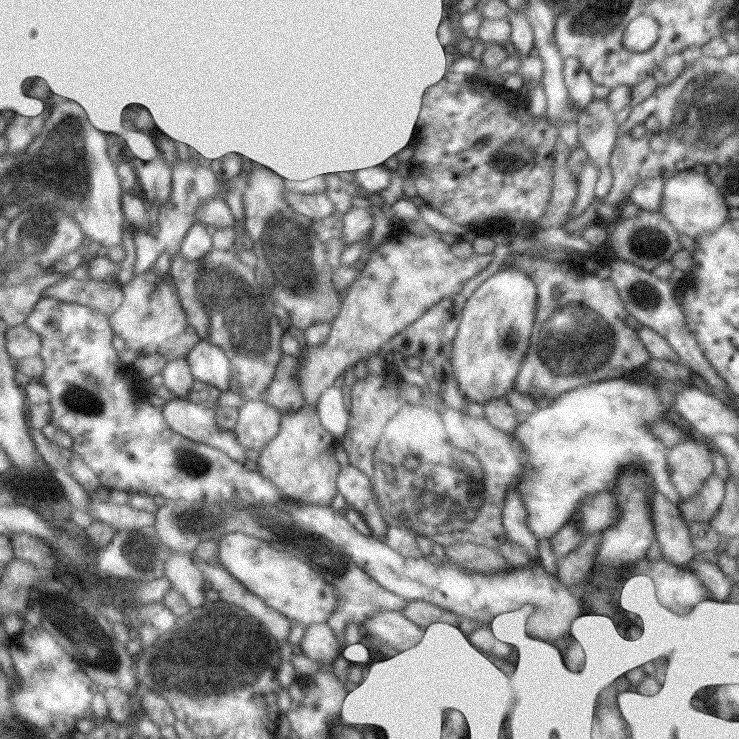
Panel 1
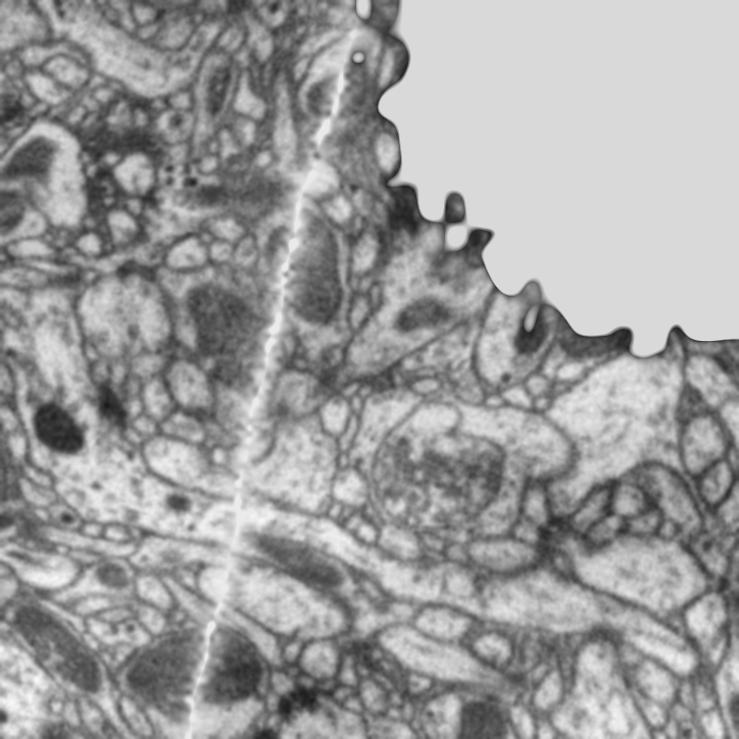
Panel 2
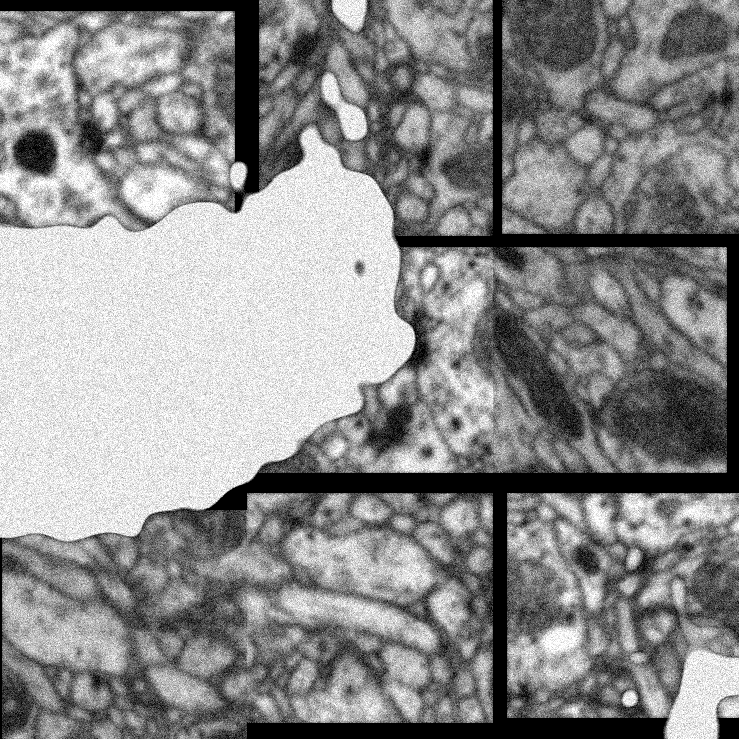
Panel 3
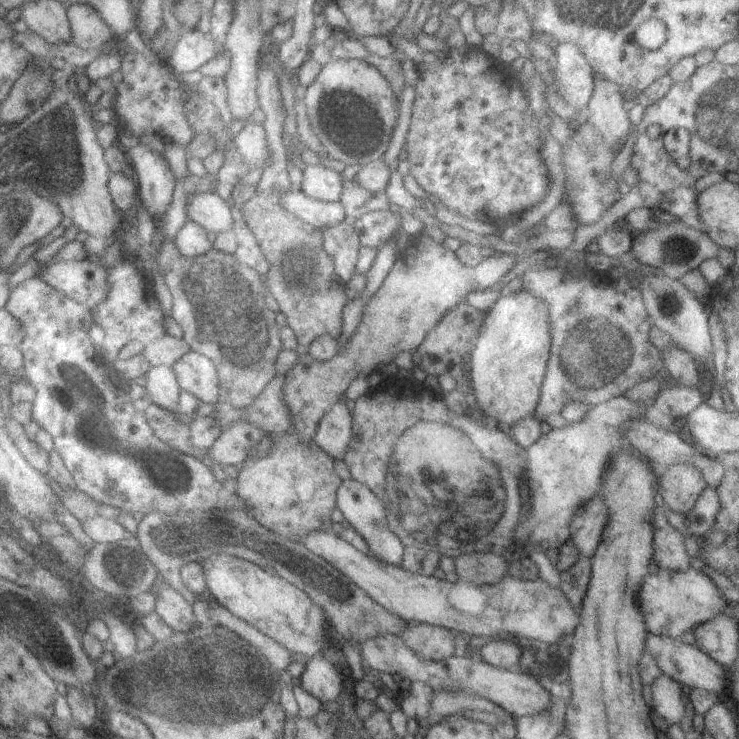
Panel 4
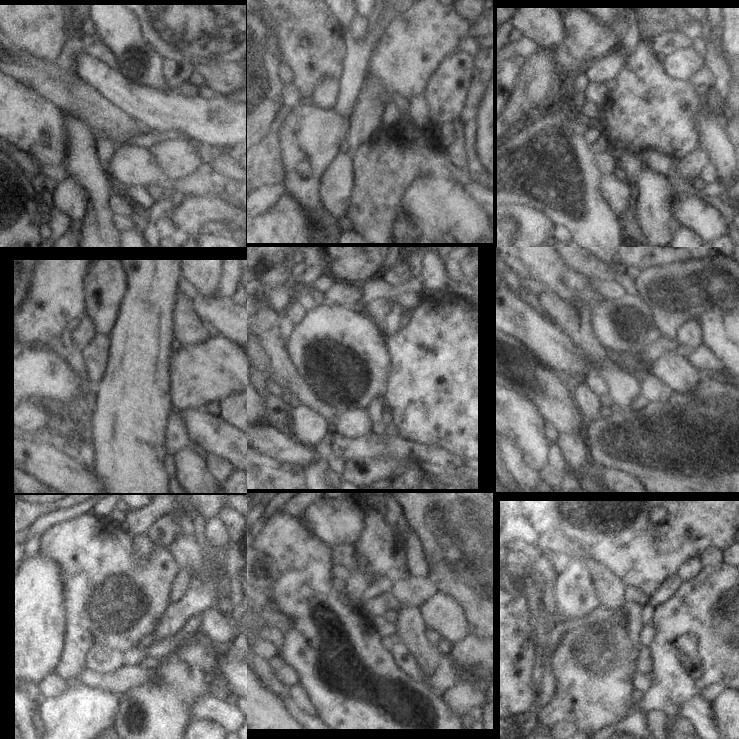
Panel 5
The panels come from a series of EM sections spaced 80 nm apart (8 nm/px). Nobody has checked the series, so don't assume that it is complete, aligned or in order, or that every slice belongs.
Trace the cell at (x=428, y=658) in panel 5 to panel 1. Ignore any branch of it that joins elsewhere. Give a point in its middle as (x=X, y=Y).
(x=179, y=376)

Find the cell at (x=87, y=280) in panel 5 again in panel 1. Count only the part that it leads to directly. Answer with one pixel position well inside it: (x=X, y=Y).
(x=597, y=513)

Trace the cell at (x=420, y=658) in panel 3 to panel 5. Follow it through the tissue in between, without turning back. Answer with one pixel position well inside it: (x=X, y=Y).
(x=191, y=473)

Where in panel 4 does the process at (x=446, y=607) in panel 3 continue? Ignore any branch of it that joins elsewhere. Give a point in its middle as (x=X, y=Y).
(x=720, y=639)

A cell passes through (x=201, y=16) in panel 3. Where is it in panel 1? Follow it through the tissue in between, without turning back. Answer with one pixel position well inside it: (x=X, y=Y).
(x=198, y=244)

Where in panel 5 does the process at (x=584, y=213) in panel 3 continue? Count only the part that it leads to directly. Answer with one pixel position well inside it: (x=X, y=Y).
(x=119, y=29)

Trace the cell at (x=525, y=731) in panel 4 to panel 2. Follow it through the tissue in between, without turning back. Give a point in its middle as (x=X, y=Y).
(x=548, y=693)

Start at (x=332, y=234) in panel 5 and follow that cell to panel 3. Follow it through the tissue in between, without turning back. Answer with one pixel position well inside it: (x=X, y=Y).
(x=549, y=189)

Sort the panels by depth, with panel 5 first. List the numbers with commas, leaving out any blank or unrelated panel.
5, 4, 1, 2, 3

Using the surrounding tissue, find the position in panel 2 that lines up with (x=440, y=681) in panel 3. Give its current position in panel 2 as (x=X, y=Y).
(x=682, y=693)

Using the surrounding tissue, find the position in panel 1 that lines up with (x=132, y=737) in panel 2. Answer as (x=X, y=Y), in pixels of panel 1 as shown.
(x=157, y=721)

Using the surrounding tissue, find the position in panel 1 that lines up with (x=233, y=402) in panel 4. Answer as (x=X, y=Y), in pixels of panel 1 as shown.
(x=247, y=392)

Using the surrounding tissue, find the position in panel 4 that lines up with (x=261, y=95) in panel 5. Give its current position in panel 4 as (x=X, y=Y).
(x=260, y=346)

